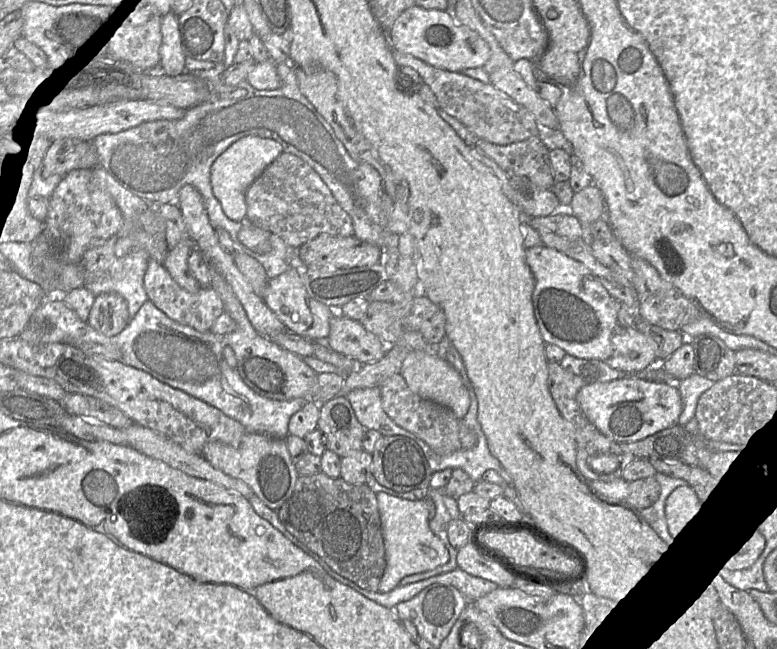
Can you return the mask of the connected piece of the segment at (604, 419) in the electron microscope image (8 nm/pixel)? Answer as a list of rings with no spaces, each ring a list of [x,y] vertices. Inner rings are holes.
[[[625,376],[610,382],[586,384],[577,394],[577,402],[586,418],[605,436],[618,443],[645,439],[678,425],[683,410],[680,391],[664,381]]]

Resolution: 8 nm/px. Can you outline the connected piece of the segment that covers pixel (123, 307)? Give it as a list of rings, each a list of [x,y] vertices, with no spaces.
[[[108,292],[95,297],[87,322],[95,330],[111,337],[121,333],[129,321],[126,300],[115,292]]]

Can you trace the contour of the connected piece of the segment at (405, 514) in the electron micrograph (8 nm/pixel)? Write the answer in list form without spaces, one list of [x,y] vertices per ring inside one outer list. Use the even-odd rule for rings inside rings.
[[[382,492],[376,494],[376,499],[386,558],[378,592],[390,592],[406,576],[433,570],[448,562],[449,553],[444,543],[429,527],[431,506],[426,504],[426,499],[408,501]]]

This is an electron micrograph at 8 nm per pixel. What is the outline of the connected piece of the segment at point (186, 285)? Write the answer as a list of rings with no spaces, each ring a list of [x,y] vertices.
[[[179,242],[174,248],[169,249],[162,265],[180,287],[190,293],[196,293],[201,286],[187,264],[192,247],[190,242]]]

